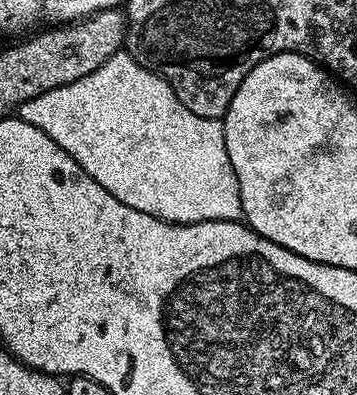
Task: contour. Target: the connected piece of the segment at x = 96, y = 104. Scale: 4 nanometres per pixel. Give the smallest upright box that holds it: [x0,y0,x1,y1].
[16,51,242,225]

